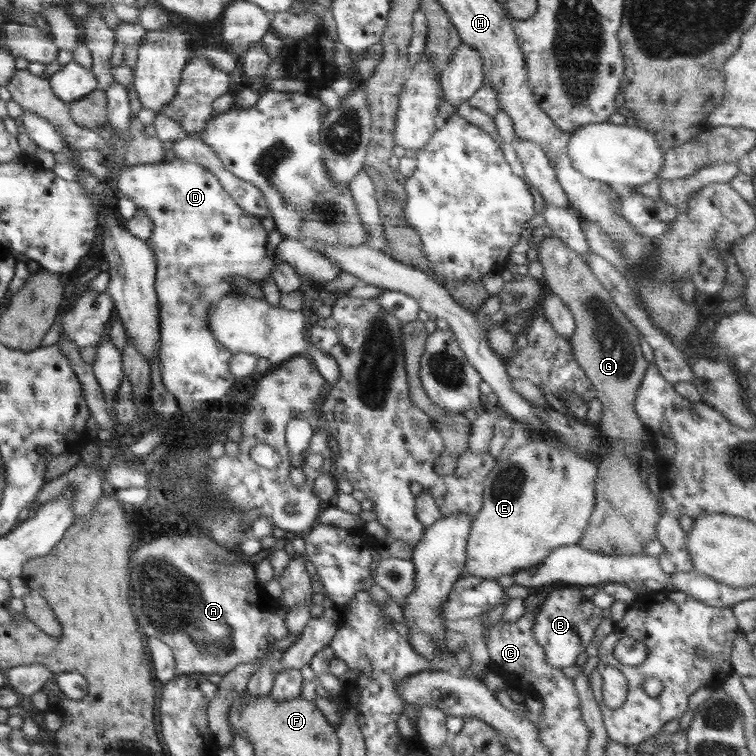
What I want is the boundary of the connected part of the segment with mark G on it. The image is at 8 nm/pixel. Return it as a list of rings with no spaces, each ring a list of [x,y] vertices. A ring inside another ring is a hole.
[[[546,236],[536,247],[540,253],[538,261],[543,268],[544,287],[561,299],[576,321],[576,330],[570,340],[572,352],[593,384],[595,397],[601,402],[598,425],[606,435],[606,451],[599,459],[595,480],[594,511],[578,545],[608,555],[640,555],[642,548],[656,538],[661,515],[640,470],[626,456],[644,451],[646,435],[645,425],[634,410],[634,399],[648,368],[640,348],[639,332],[592,274],[582,255],[554,236]]]

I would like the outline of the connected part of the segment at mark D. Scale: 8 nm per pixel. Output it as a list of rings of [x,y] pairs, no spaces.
[[[175,157],[170,161],[124,167],[117,177],[112,183],[116,190],[130,198],[137,208],[150,217],[153,224],[152,234],[146,243],[156,255],[155,290],[160,305],[159,360],[162,382],[166,390],[175,396],[182,411],[218,400],[228,393],[235,380],[230,372],[230,355],[233,353],[212,336],[210,328],[206,328],[206,319],[210,305],[223,296],[240,294],[228,276],[243,276],[262,286],[266,276],[272,276],[274,263],[286,261],[303,281],[314,280],[323,285],[334,280],[342,268],[336,262],[329,262],[326,256],[318,254],[301,238],[283,238],[282,244],[267,254],[267,232],[262,227],[261,219],[242,210],[222,188],[217,176],[196,162]]]

